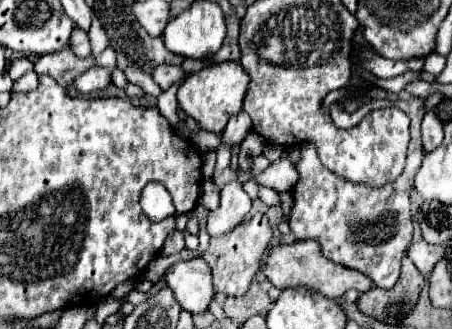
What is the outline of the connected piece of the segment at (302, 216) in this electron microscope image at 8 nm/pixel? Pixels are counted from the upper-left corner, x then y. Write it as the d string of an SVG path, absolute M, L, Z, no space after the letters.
M412 97L408 101L370 101L362 105L354 113L342 111L340 103L332 103L330 113L336 127L354 127L370 111L382 109L382 107L398 107L404 109L404 113L412 119L410 133L412 141L408 147L408 159L404 173L392 181L386 183L386 187L356 187L356 183L348 183L346 179L340 179L332 175L332 171L324 169L316 147L308 147L308 143L302 143L300 147L300 159L296 163L298 181L292 187L292 211L288 215L290 231L296 239L314 239L320 245L322 255L338 265L356 269L372 279L376 287L392 289L394 283L400 277L400 261L412 243L412 215L410 215L410 191L414 187L414 175L420 169L424 147L422 147L422 133L420 123L424 117L424 101L426 97Z

